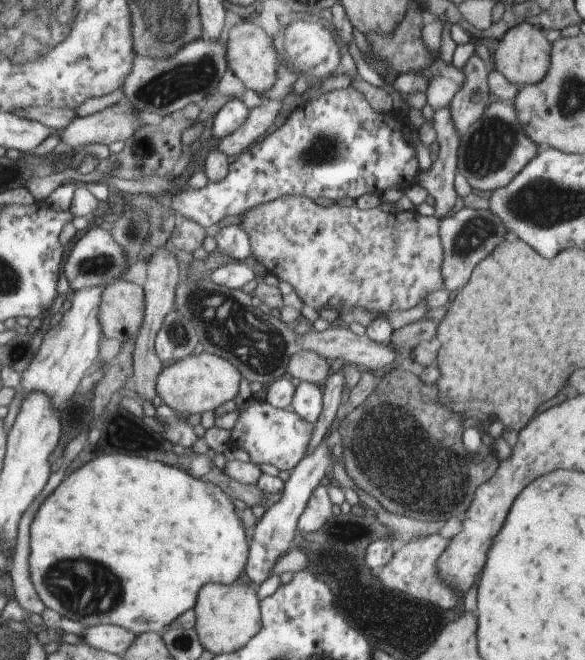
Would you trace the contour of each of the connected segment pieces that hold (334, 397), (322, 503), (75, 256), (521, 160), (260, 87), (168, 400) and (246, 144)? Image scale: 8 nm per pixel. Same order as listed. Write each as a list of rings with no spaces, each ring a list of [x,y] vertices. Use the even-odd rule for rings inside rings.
[[[341,367],[338,372],[328,376],[323,392],[323,409],[318,417],[318,420],[314,423],[315,431],[311,436],[309,442],[309,450],[313,451],[325,438],[326,432],[330,428],[330,425],[335,420],[338,412],[338,406],[341,405],[342,391],[345,388],[345,374]]]
[[[324,481],[314,489],[304,512],[297,518],[297,530],[300,537],[317,531],[333,515],[332,505],[333,502],[327,493]]]
[[[100,227],[92,228],[85,234],[80,233],[70,247],[70,252],[68,252],[66,257],[66,264],[64,264],[63,275],[74,292],[96,285],[106,287],[109,283],[113,283],[120,278],[124,268],[128,268],[123,249],[112,238],[109,231]]]
[[[490,102],[482,116],[461,135],[457,172],[476,190],[494,191],[506,186],[536,156],[538,146],[524,134],[512,102]]]
[[[242,20],[233,26],[225,38],[227,47],[227,66],[245,84],[246,89],[254,90],[259,95],[268,92],[276,82],[278,60],[274,43],[264,30],[249,20]]]
[[[202,351],[198,355],[192,354],[178,359],[175,364],[161,370],[157,378],[157,401],[188,416],[197,412],[210,412],[224,402],[236,398],[242,377],[232,360]]]
[[[263,97],[259,106],[249,110],[241,126],[219,142],[218,150],[226,156],[236,156],[250,148],[260,136],[266,135],[270,126],[274,124],[280,108],[282,101]]]

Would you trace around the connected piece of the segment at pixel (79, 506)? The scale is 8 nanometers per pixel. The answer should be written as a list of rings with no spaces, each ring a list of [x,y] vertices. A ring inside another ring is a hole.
[[[112,452],[100,455],[86,463],[81,469],[72,472],[66,480],[48,496],[40,506],[31,524],[31,552],[29,557],[30,578],[38,596],[46,607],[51,608],[85,627],[98,624],[118,624],[137,635],[149,632],[163,632],[186,611],[195,607],[199,590],[208,583],[229,585],[234,583],[242,570],[245,570],[249,553],[247,531],[242,525],[240,512],[234,507],[233,500],[213,482],[204,478],[192,478],[180,468],[168,466],[159,461],[150,461],[145,457],[132,457]]]

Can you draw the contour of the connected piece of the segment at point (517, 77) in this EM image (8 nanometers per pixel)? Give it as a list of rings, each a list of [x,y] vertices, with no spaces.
[[[523,22],[514,27],[504,29],[503,36],[498,42],[493,63],[496,71],[504,74],[510,82],[522,86],[540,82],[550,65],[551,44],[546,38],[546,33],[540,27]]]

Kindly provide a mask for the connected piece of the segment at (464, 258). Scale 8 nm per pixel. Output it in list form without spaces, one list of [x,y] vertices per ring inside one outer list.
[[[464,207],[454,216],[448,216],[440,220],[439,233],[443,242],[443,265],[441,273],[444,279],[443,288],[454,295],[464,288],[468,282],[476,264],[486,258],[493,250],[502,244],[504,235],[508,231],[498,216],[494,216],[490,209],[475,210]]]

